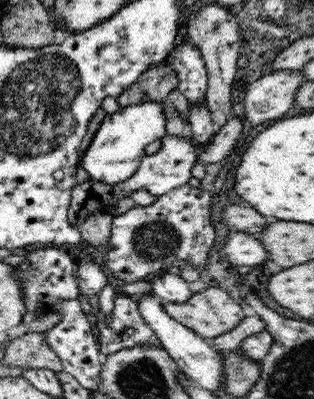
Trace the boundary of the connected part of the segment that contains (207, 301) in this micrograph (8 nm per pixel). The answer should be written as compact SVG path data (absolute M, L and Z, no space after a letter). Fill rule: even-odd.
M217 287L192 293L187 302L162 300L162 307L167 315L206 341L227 334L245 317L243 309L231 299L229 293Z

